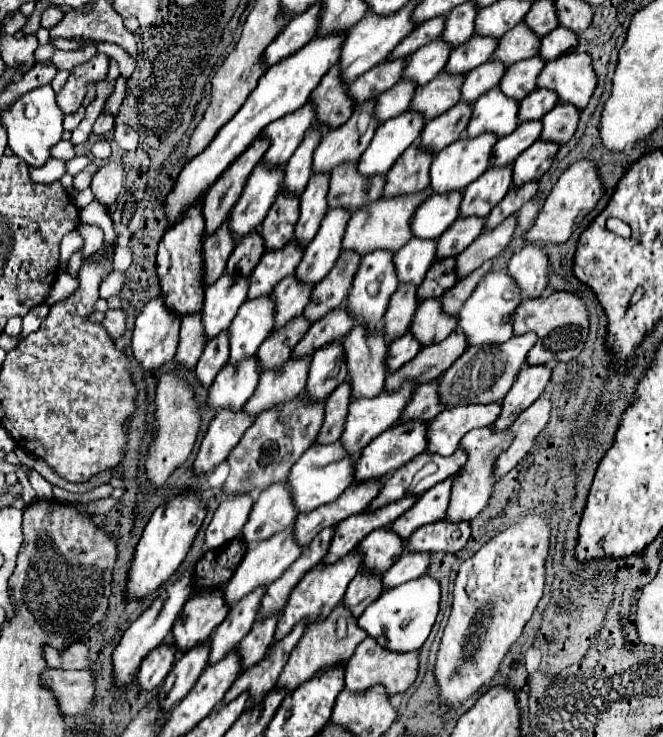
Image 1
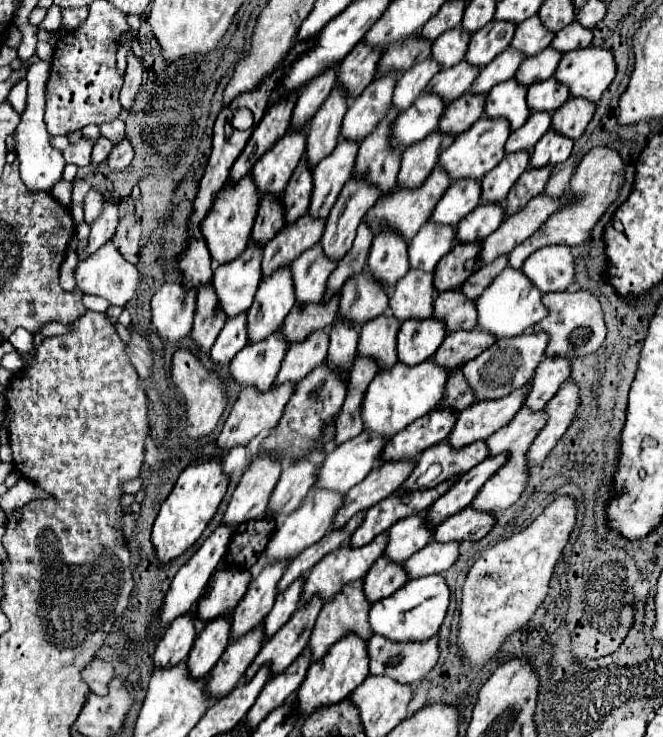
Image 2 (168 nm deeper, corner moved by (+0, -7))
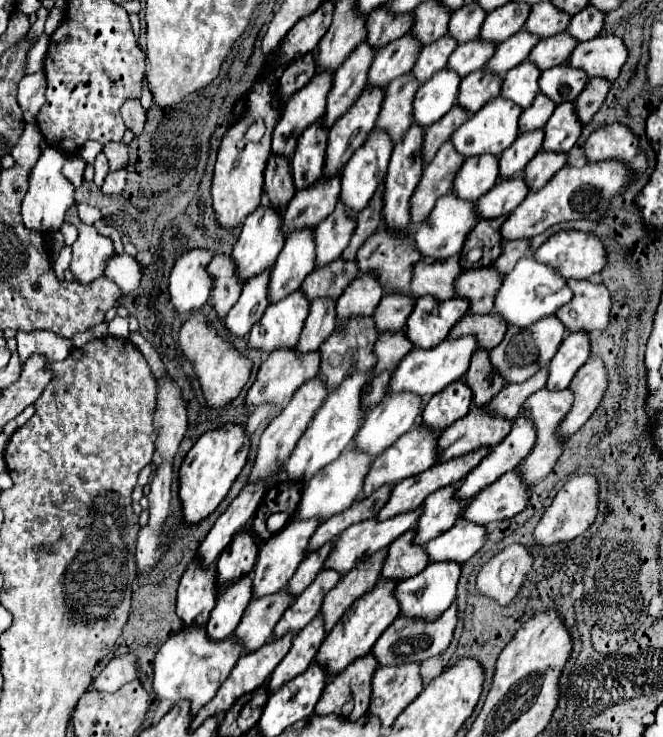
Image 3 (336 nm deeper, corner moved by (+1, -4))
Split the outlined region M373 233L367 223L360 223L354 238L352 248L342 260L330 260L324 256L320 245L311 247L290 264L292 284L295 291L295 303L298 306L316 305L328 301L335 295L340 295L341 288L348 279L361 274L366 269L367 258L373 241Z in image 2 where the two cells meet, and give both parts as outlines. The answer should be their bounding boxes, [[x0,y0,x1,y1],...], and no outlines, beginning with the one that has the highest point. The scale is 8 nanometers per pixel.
[[323,223,374,301],[290,244,337,305]]

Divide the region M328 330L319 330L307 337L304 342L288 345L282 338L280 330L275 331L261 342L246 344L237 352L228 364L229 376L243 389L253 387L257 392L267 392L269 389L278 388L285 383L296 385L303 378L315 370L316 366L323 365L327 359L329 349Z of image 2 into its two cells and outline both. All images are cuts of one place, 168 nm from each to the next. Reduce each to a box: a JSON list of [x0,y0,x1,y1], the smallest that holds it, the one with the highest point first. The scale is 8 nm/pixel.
[[228,330,288,392],[271,330,329,389]]

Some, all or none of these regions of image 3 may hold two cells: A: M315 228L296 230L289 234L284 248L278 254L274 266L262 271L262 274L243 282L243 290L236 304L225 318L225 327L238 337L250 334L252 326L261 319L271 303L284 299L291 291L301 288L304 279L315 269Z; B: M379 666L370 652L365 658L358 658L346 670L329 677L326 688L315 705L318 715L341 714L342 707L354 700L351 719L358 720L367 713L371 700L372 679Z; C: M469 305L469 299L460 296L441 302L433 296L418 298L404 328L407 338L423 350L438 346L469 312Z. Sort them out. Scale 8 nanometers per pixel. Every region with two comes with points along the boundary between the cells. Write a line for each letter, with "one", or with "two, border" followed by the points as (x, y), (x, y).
A: two, border (271, 268), (267, 281), (267, 297), (271, 302)
B: one
C: one

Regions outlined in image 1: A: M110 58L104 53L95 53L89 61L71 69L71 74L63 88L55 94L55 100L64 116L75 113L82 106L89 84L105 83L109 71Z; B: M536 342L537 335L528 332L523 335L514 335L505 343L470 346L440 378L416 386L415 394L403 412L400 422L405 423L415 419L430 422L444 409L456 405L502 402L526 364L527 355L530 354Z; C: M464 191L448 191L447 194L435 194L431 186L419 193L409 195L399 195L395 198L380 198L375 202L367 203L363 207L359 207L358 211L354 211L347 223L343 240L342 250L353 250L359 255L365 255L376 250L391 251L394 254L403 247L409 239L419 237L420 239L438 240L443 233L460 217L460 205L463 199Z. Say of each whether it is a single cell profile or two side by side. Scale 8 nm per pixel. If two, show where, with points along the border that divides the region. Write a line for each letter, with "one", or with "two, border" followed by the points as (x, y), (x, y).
A: one
B: two, border (440, 378), (438, 393), (445, 408)
C: two, border (433, 194), (412, 215), (410, 229), (414, 235)

